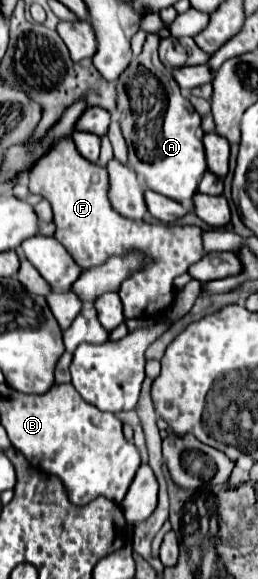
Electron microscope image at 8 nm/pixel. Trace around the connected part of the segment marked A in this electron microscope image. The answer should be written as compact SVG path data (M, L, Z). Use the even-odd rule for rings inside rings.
M149 33L141 55L131 61L131 67L127 67L117 83L117 111L121 111L121 127L129 145L129 165L137 171L139 181L169 199L191 203L207 171L201 117L189 99L181 95L175 79L171 79L171 69L161 65L157 47L159 35Z

